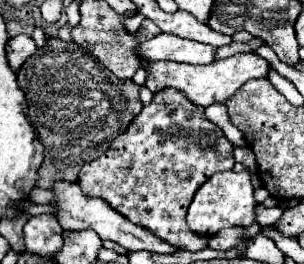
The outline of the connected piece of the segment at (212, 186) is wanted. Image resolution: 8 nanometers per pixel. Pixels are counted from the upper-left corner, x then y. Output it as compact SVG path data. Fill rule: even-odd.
M229 170L213 174L195 194L189 212L187 212L187 226L199 234L199 236L213 236L223 228L231 226L251 226L255 224L255 196L251 186L251 170L245 170L241 174Z

